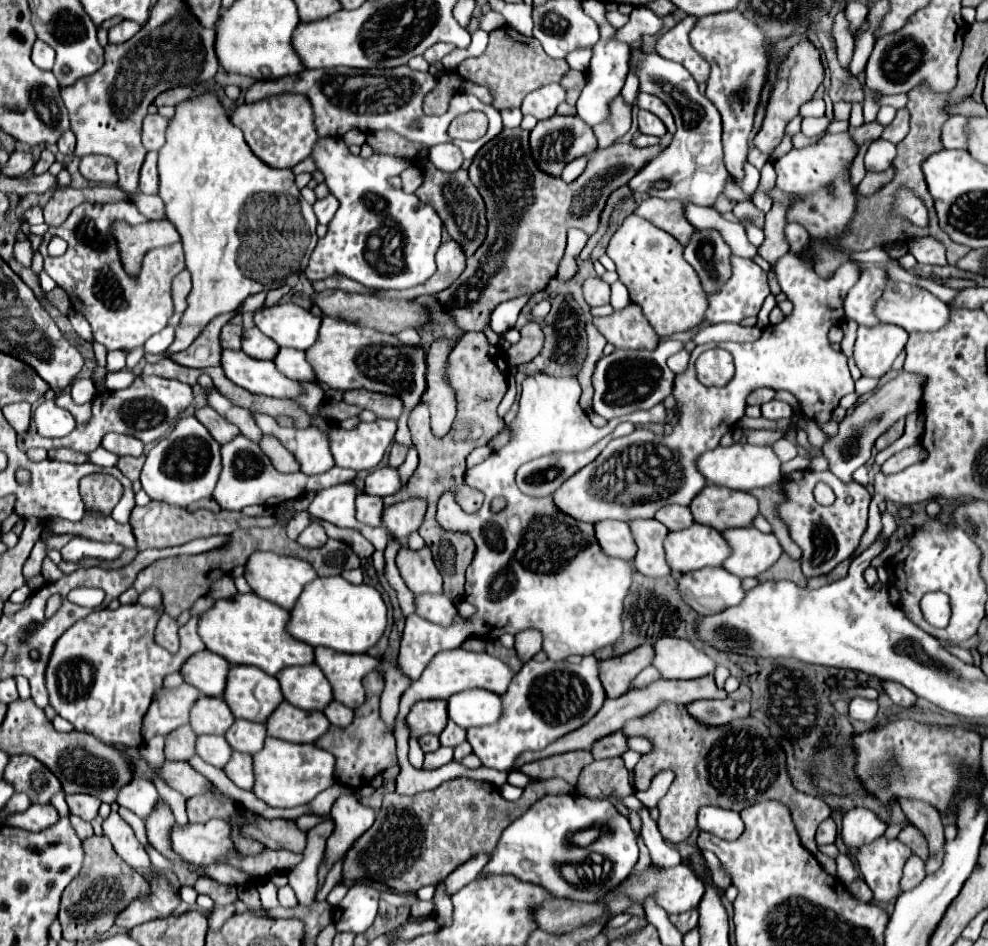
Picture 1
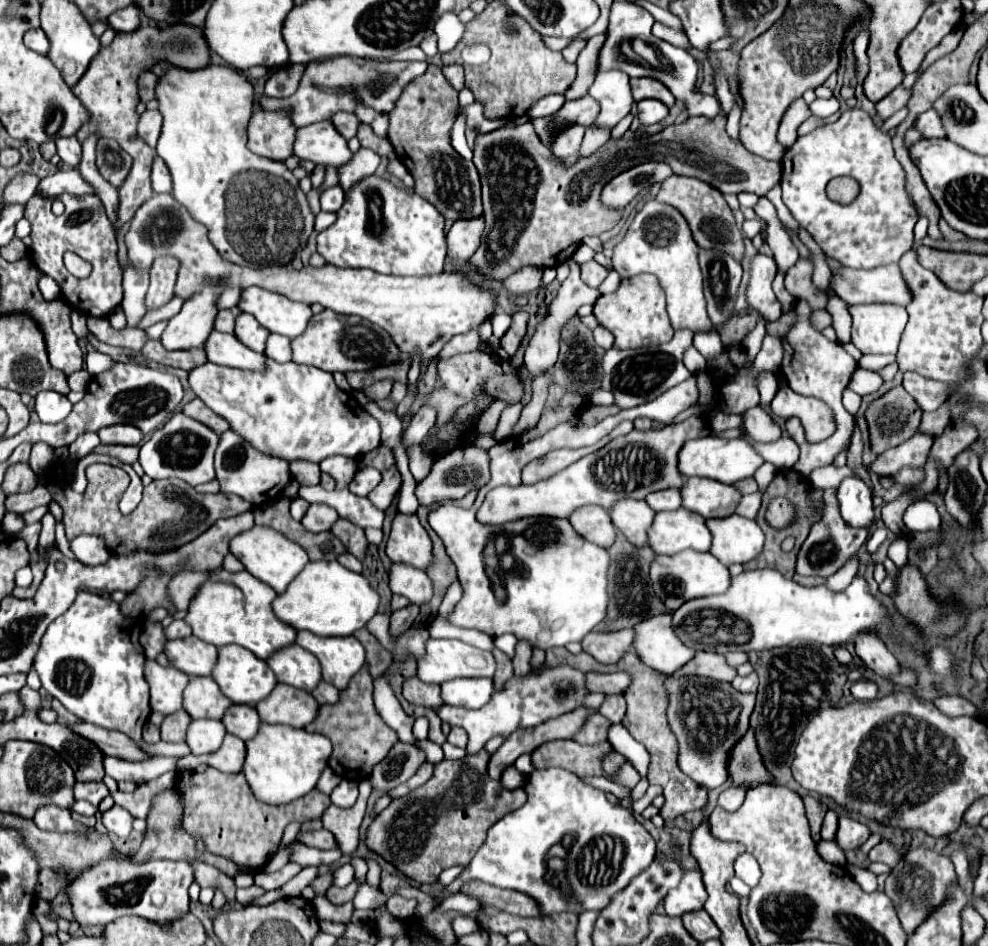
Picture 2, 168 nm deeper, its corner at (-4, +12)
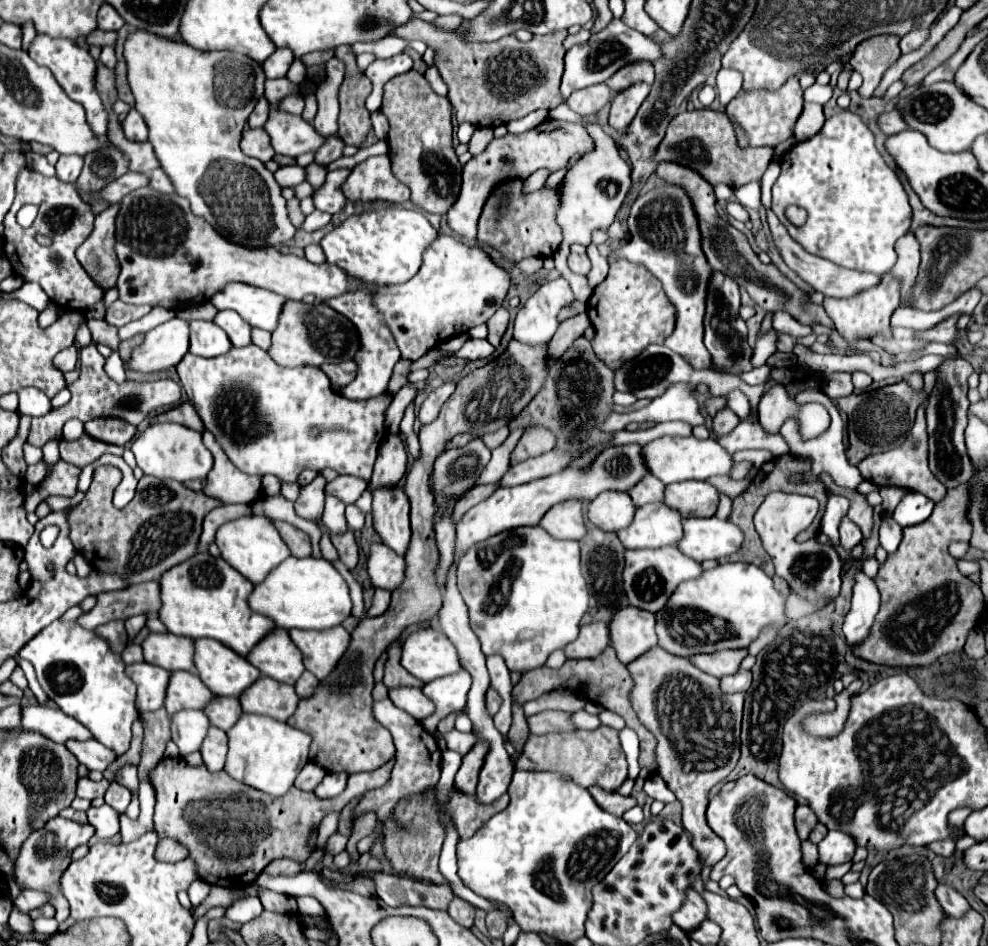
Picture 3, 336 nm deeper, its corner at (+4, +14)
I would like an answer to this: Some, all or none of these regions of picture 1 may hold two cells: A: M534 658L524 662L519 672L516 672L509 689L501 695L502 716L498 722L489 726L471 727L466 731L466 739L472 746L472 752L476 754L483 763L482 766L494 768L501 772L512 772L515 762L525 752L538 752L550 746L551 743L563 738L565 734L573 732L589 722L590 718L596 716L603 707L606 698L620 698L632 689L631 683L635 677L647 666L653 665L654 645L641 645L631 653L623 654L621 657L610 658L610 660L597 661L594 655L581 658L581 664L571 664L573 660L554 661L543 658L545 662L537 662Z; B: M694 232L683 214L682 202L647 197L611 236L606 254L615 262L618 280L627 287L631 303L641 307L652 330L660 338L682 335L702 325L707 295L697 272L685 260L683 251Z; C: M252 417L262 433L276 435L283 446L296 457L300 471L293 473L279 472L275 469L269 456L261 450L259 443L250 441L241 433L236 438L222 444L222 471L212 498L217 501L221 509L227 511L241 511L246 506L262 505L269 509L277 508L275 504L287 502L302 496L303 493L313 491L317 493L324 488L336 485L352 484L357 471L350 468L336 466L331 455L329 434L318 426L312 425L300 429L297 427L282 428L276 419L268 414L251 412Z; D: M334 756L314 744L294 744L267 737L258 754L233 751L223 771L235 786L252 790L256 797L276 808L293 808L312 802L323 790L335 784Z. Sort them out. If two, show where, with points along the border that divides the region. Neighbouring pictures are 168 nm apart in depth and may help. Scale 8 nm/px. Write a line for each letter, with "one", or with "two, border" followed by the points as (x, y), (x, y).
A: two, border (599, 661), (598, 678), (606, 697)
B: two, border (634, 214), (644, 217), (670, 233), (683, 247)
C: two, border (334, 465), (324, 472), (315, 474), (300, 471)
D: two, border (252, 755), (254, 773), (252, 791)

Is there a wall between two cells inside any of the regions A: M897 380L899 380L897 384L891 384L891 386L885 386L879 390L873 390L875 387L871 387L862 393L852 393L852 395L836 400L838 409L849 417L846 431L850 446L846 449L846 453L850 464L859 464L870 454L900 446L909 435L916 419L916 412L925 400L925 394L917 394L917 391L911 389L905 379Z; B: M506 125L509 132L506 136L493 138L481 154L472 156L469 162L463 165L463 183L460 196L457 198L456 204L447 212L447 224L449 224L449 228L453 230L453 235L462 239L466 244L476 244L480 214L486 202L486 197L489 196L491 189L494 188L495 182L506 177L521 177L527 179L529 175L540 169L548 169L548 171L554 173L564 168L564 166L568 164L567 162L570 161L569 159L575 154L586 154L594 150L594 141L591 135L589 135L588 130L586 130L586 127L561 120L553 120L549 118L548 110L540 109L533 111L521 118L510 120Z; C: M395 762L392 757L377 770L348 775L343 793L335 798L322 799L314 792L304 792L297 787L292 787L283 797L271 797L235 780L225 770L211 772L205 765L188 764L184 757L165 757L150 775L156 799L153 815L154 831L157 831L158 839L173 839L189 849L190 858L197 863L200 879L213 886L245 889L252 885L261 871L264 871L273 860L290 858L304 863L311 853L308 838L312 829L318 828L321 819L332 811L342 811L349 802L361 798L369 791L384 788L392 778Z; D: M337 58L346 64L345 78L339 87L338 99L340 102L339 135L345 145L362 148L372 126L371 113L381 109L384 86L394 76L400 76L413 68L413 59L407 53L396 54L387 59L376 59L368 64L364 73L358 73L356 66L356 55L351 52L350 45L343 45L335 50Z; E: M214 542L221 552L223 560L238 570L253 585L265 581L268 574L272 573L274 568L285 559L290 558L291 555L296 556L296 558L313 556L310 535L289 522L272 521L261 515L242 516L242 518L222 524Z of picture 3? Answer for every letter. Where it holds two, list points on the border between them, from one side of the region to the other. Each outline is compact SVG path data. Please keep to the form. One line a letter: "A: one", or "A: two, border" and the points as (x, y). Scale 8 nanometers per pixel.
A: one
B: two, border (549, 118), (521, 133), (509, 133)
C: one
D: two, border (364, 73), (371, 84), (371, 90), (365, 99), (366, 109), (370, 113)
E: two, border (272, 521), (274, 528), (291, 554)

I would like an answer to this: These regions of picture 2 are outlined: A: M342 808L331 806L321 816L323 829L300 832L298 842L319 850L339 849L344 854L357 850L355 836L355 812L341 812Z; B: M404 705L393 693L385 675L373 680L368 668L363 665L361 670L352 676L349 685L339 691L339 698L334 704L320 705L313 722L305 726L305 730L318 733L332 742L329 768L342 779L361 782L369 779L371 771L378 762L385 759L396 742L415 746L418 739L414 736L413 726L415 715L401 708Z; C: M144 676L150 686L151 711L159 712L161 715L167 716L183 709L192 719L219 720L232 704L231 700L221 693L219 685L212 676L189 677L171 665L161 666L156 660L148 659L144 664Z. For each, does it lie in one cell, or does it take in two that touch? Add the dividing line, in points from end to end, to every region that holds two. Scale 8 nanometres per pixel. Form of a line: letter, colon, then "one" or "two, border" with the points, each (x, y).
A: two, border (323, 829), (328, 829), (335, 836), (338, 848)
B: two, border (374, 680), (374, 708), (396, 734), (399, 741)
C: two, border (190, 677), (182, 692), (182, 708)

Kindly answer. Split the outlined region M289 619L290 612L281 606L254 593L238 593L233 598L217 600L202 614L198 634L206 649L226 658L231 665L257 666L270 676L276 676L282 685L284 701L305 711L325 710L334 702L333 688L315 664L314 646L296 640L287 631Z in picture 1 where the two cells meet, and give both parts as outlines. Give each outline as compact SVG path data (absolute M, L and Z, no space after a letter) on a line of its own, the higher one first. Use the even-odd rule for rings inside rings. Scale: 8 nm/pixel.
M254 593L235 594L233 598L219 599L204 612L199 620L198 634L206 649L226 658L231 665L257 666L270 676L291 666L315 664L314 646L296 640L287 631L291 619L289 611Z
M317 664L291 666L276 675L284 701L305 711L325 710L334 702L333 688Z

